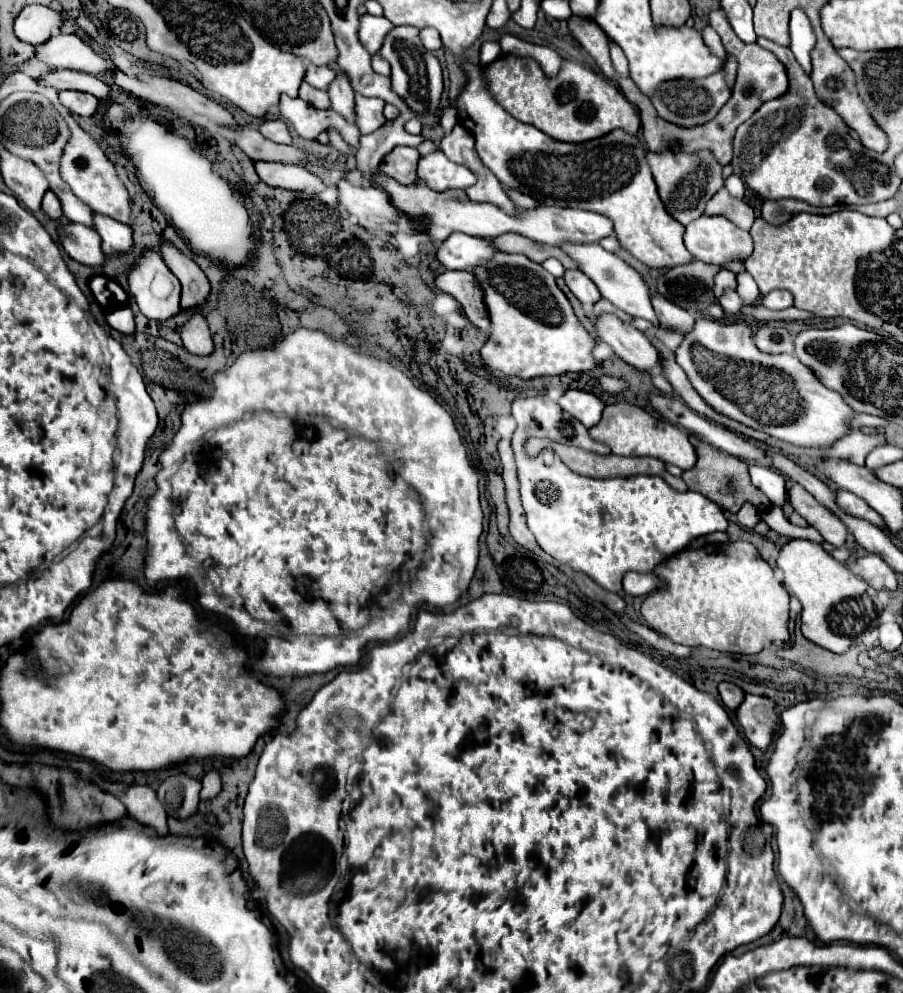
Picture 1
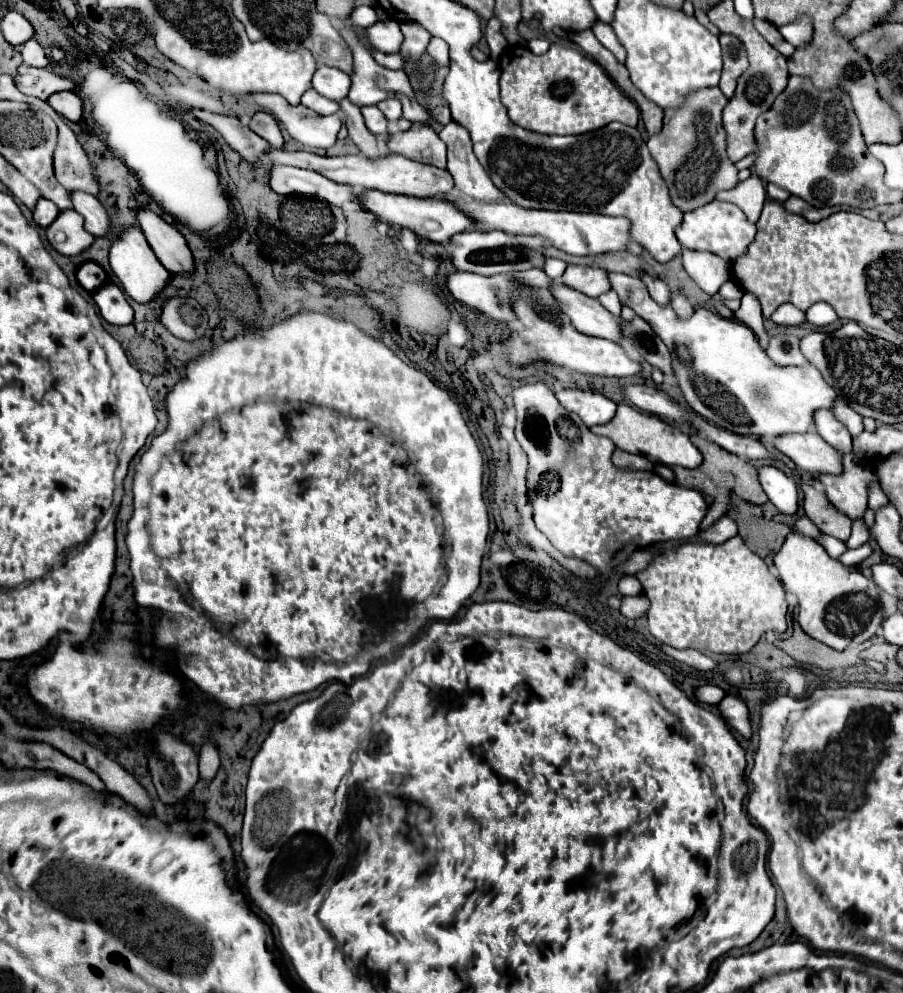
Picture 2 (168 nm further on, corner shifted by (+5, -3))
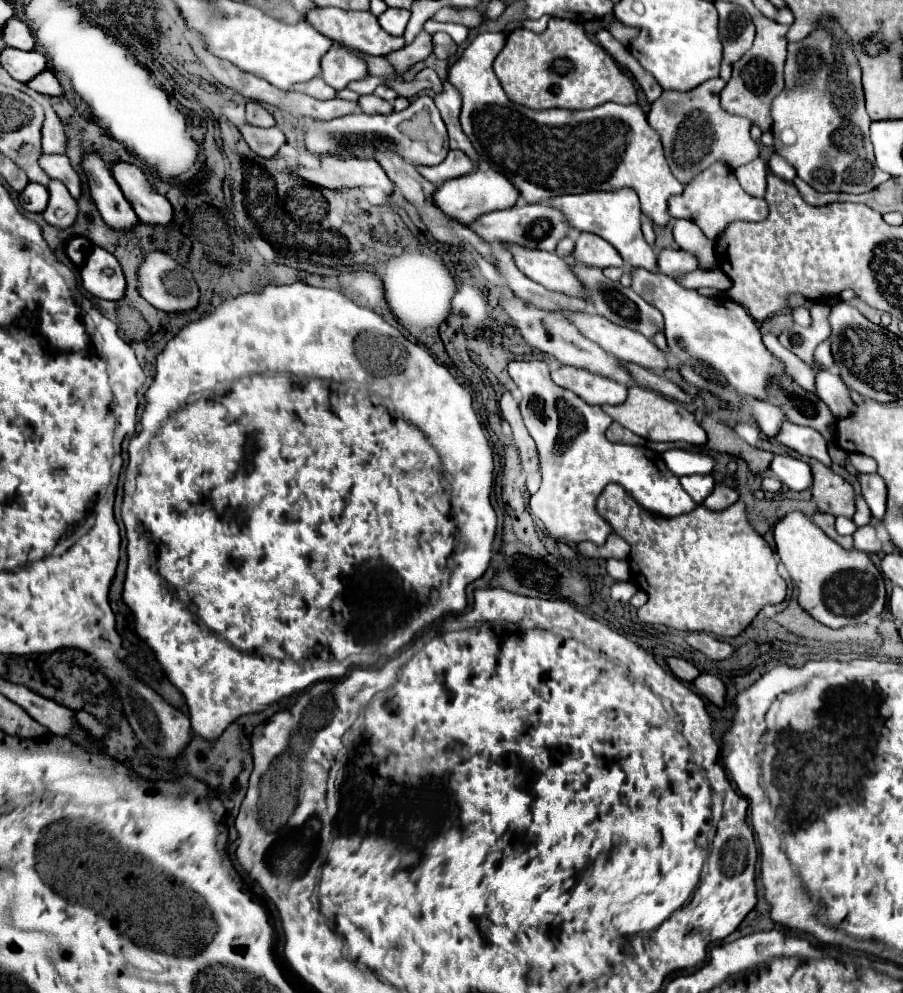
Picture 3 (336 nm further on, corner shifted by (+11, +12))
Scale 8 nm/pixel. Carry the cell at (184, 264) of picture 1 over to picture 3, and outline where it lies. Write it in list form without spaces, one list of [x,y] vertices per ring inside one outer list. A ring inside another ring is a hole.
[[[116,161],[110,171],[140,221],[152,225],[168,225],[172,221],[170,201],[152,189],[140,167],[126,161]]]

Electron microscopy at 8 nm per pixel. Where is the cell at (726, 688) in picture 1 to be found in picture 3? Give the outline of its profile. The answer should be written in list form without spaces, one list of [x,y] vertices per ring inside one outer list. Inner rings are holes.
[[[668,657],[668,659],[666,659],[666,665],[668,665],[670,671],[672,671],[678,679],[682,679],[682,681],[694,681],[696,675],[698,675],[698,669],[696,669],[692,663],[688,663],[688,661],[684,661],[684,659],[678,659],[678,657]]]

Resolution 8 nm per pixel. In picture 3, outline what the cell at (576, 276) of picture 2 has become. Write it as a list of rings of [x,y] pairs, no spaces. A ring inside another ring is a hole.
[[[582,233],[580,239],[576,241],[576,249],[572,255],[582,263],[600,269],[624,267],[624,259],[616,251],[616,247],[594,233]]]

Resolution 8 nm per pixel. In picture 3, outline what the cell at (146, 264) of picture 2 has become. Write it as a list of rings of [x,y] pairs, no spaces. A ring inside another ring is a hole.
[[[84,153],[82,171],[88,177],[88,189],[100,215],[112,229],[130,229],[138,223],[134,209],[130,209],[126,197],[120,193],[108,163],[100,153]]]

